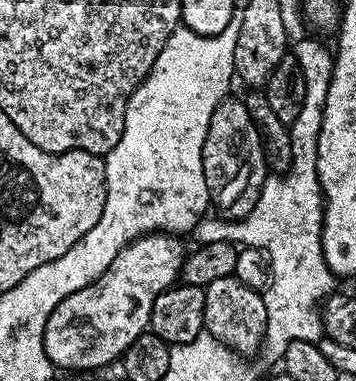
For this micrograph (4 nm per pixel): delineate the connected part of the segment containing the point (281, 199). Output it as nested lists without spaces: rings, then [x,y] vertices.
[[[305,110],[294,125],[294,143],[292,146],[292,164],[283,174],[270,174],[264,180],[262,194],[254,209],[242,220],[233,221],[230,228],[231,241],[241,247],[264,249],[274,262],[274,282],[264,296],[264,305],[268,315],[268,325],[262,345],[262,356],[268,360],[283,361],[286,346],[295,340],[319,341],[324,336],[324,320],[321,316],[321,302],[333,295],[332,288],[338,283],[323,250],[324,230],[324,192],[320,189],[320,179],[316,169],[316,136],[320,133],[322,111]]]

